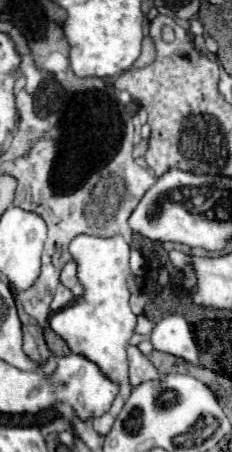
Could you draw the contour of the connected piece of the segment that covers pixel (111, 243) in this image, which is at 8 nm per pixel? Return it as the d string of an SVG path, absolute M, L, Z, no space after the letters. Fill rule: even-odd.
M78 235L76 239L72 239L70 243L70 255L76 261L78 269L76 269L76 277L80 281L80 285L84 287L84 293L68 307L56 311L50 317L50 327L56 335L60 335L66 345L70 347L72 353L76 355L84 355L86 359L92 359L92 363L96 363L100 367L100 371L104 371L104 375L108 375L108 379L112 379L120 391L112 403L112 407L92 419L94 429L100 435L106 435L112 429L112 423L116 421L116 415L120 413L120 409L124 407L132 387L128 383L128 361L126 361L126 345L128 339L134 333L134 325L136 325L136 315L132 313L128 299L128 277L132 275L130 265L128 265L128 257L130 257L130 245L122 239L122 237L94 237L94 235Z

